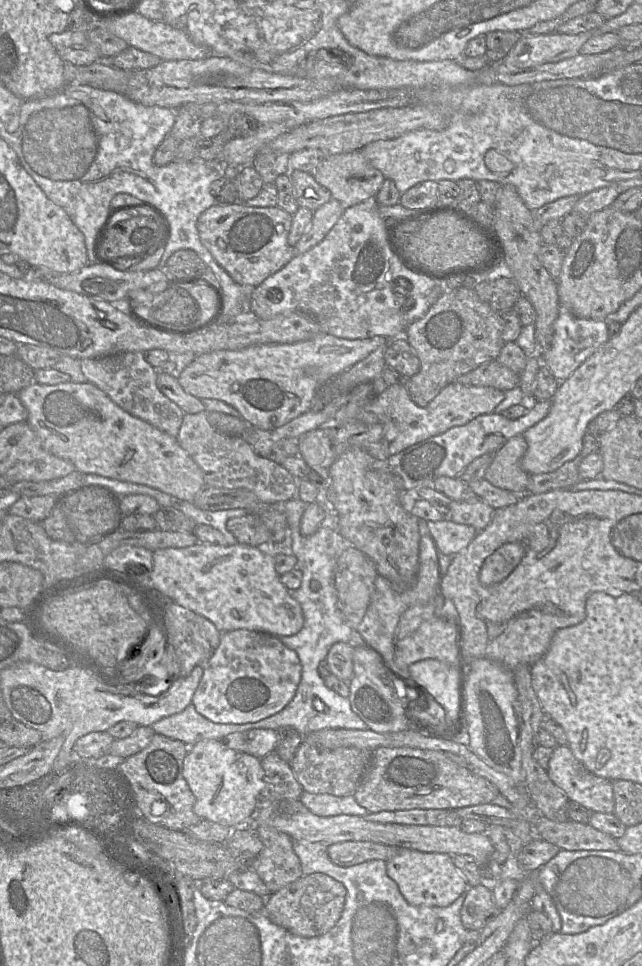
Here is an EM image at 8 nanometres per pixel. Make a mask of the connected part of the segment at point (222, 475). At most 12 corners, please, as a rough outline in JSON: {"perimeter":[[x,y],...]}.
{"perimeter":[[184,413],[176,438],[205,487],[264,503],[297,495],[297,478],[241,436]]}

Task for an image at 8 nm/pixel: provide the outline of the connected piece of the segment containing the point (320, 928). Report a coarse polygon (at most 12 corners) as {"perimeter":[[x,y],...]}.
{"perimeter":[[324,873],[270,894],[264,912],[293,935],[320,936],[347,890]]}

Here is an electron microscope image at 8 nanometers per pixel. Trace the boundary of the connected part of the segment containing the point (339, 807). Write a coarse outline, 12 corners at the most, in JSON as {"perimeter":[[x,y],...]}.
{"perimeter":[[304,791],[299,800],[322,817],[365,817],[369,813],[351,795]]}

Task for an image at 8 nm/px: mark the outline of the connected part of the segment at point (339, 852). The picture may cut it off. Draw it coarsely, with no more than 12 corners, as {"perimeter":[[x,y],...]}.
{"perimeter":[[369,841],[328,846],[330,860],[349,867],[389,860],[398,847]]}

